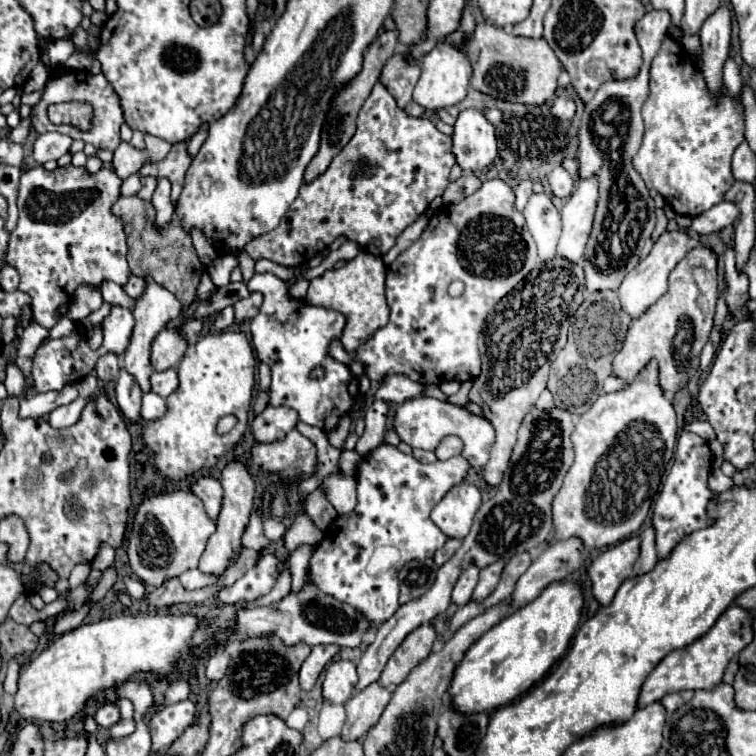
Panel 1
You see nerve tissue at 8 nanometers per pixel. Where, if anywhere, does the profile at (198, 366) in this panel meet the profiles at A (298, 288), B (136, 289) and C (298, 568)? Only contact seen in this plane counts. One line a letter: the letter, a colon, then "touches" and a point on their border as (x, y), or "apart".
A: apart
B: apart
C: apart

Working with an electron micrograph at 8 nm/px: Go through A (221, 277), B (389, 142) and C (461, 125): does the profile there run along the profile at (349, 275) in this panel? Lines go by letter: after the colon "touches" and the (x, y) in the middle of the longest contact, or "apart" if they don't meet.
A: apart
B: touches (370, 253)
C: apart

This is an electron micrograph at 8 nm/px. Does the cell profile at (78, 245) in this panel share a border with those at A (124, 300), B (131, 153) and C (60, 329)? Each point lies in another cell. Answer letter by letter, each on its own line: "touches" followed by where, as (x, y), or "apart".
A: touches (110, 280)
B: touches (116, 173)
C: touches (56, 323)

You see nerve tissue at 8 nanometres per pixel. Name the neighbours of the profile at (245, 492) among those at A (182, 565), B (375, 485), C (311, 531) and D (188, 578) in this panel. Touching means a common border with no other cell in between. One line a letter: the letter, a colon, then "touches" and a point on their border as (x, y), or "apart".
A: touches (206, 544)
B: apart
C: apart
D: touches (206, 573)

